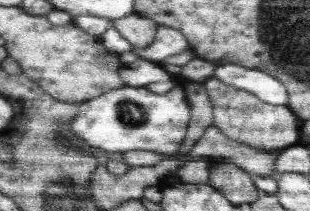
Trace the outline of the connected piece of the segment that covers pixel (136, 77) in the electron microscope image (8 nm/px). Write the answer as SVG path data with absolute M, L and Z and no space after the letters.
M138 59L133 63L124 64L119 76L124 84L132 87L145 87L151 82L167 82L174 80L173 75L160 64Z

